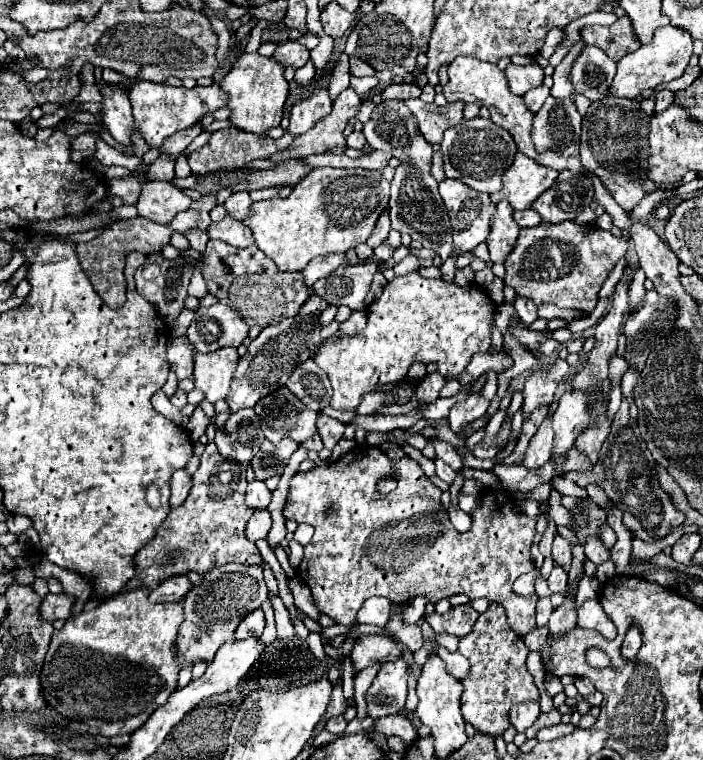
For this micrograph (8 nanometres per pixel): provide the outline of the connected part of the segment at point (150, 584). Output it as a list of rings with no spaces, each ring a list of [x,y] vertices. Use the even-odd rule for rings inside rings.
[[[209,442],[201,454],[201,466],[193,474],[193,488],[187,500],[183,506],[177,506],[169,512],[165,522],[157,528],[155,538],[141,548],[137,554],[137,574],[125,586],[125,590],[137,586],[155,590],[167,578],[189,572],[207,574],[229,562],[263,566],[263,558],[255,542],[249,542],[245,536],[245,526],[257,512],[245,504],[245,490],[245,468],[237,462],[223,460],[217,446]]]

